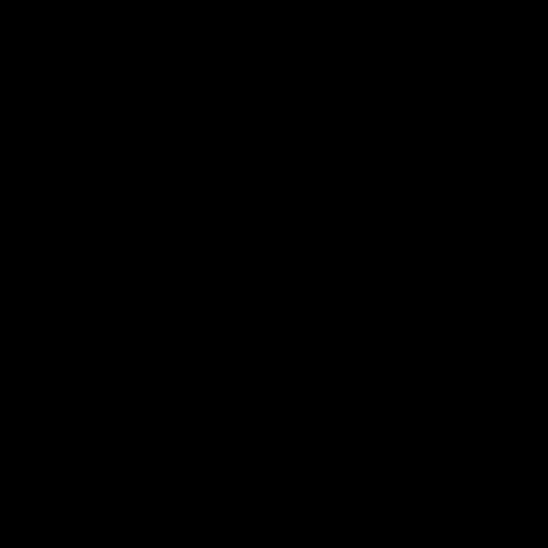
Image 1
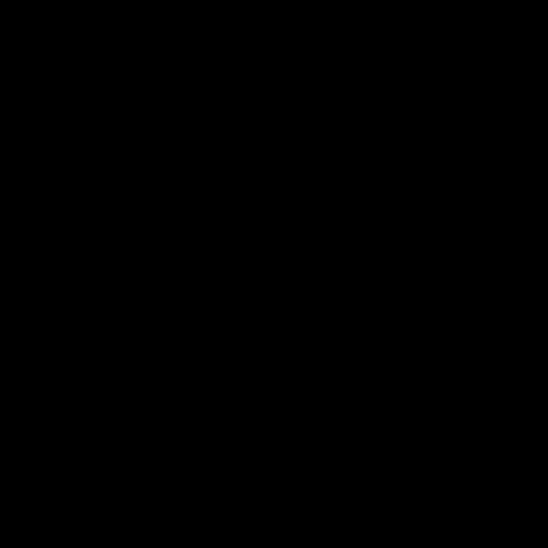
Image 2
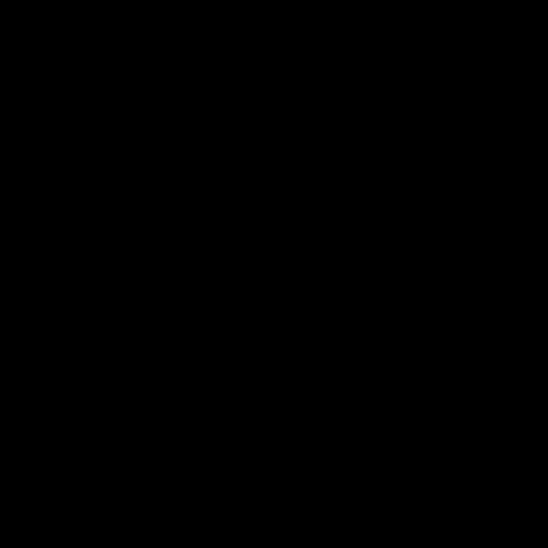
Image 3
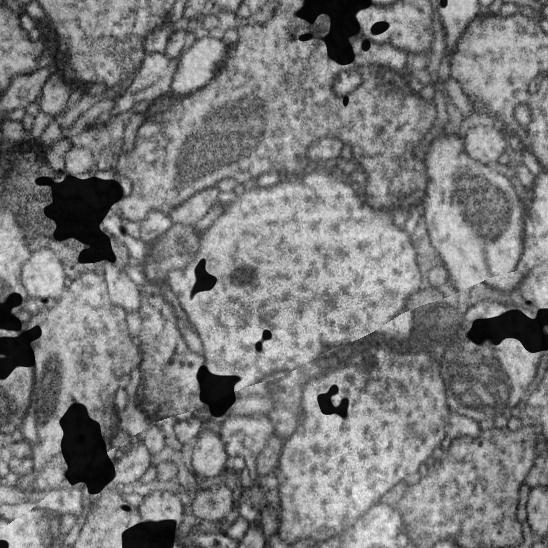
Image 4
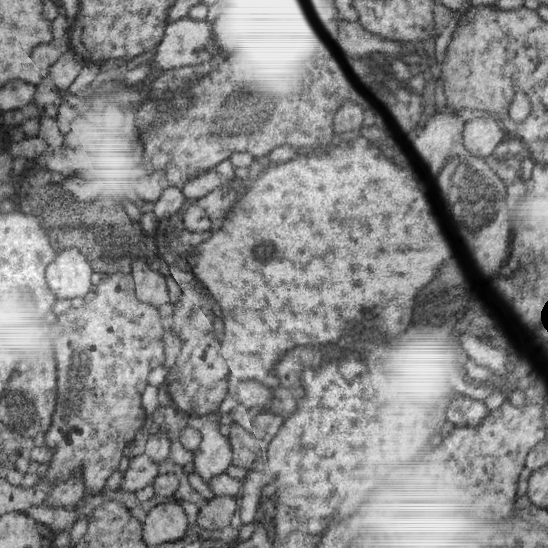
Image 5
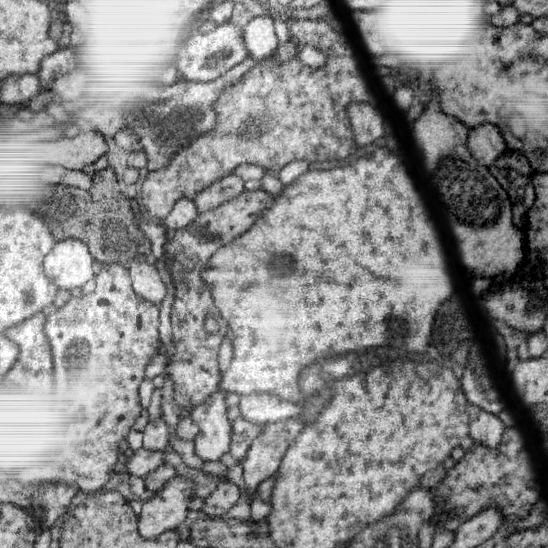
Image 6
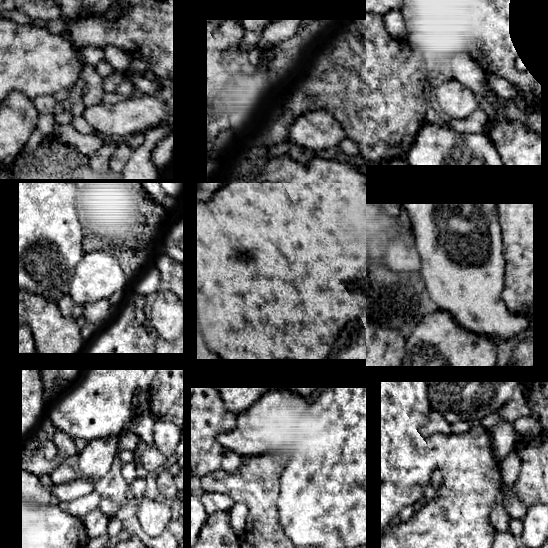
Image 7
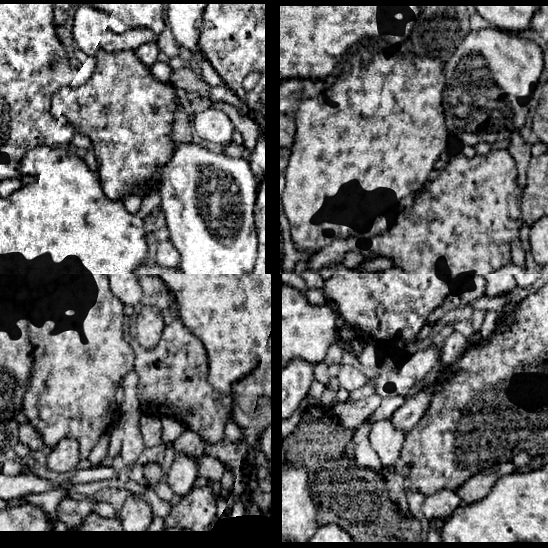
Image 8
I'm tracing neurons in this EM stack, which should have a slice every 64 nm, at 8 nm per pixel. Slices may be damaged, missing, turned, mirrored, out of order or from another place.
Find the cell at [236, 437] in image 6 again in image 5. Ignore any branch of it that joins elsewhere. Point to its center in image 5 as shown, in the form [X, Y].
[246, 447]

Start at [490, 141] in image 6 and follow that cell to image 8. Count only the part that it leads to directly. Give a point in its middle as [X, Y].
[214, 126]

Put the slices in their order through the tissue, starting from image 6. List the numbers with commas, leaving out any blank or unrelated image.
6, 5, 4, 8, 7

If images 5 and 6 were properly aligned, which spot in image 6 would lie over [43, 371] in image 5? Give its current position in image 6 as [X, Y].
[39, 362]

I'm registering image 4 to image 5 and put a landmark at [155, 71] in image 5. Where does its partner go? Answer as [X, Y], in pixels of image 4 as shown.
[136, 98]

